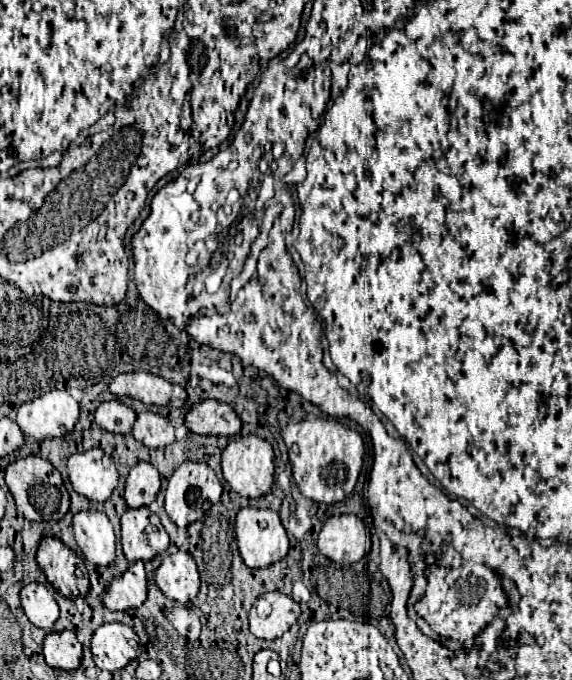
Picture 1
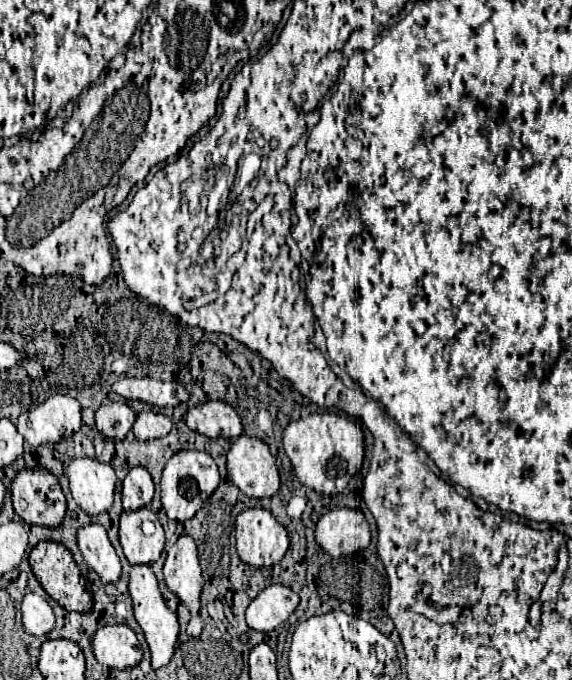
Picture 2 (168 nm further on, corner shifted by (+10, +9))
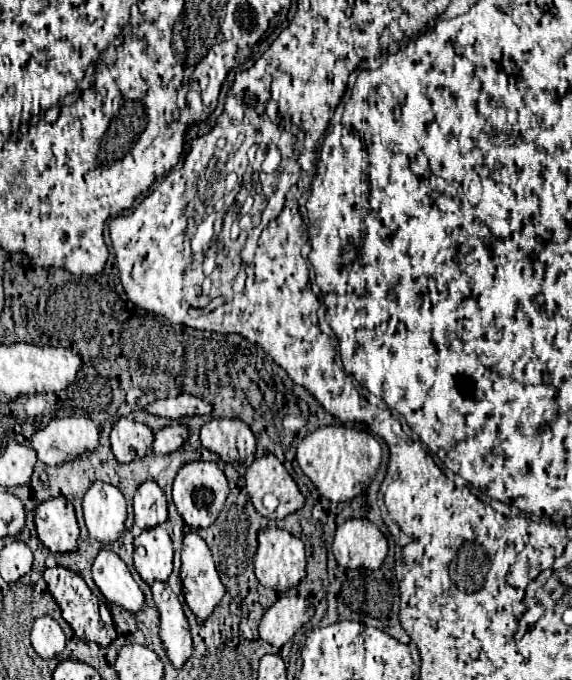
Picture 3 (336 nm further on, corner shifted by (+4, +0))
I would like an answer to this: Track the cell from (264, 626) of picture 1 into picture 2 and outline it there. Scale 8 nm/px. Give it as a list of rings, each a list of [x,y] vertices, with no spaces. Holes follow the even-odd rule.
[[[283,584],[267,586],[247,608],[247,624],[259,632],[277,630],[299,606],[299,596]]]

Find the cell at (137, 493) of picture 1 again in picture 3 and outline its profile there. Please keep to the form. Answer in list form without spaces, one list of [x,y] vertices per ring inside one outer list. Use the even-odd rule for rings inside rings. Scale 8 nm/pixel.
[[[145,481],[137,487],[133,499],[135,525],[141,529],[151,529],[167,519],[167,499],[163,489],[155,481]]]

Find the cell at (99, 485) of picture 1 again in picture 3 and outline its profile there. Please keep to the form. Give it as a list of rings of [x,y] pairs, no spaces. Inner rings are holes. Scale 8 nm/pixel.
[[[95,481],[83,497],[83,513],[89,535],[101,543],[115,541],[127,519],[125,497],[119,487]]]

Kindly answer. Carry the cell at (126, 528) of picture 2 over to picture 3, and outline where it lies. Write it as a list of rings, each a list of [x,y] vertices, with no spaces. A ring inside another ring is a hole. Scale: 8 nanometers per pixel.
[[[163,527],[145,529],[133,541],[135,569],[145,583],[167,581],[173,569],[173,547],[171,537]]]

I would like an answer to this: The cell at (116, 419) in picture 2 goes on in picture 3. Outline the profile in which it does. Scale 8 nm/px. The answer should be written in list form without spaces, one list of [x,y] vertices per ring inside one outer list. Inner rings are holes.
[[[121,417],[111,429],[111,451],[117,461],[131,461],[133,457],[143,457],[147,447],[153,443],[153,431],[129,417]]]

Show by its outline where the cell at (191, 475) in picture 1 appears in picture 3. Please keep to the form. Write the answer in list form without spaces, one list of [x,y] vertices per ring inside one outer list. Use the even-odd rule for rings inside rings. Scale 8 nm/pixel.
[[[191,461],[181,467],[173,483],[173,503],[181,519],[193,529],[207,529],[219,515],[229,495],[227,479],[223,469],[215,461]]]

